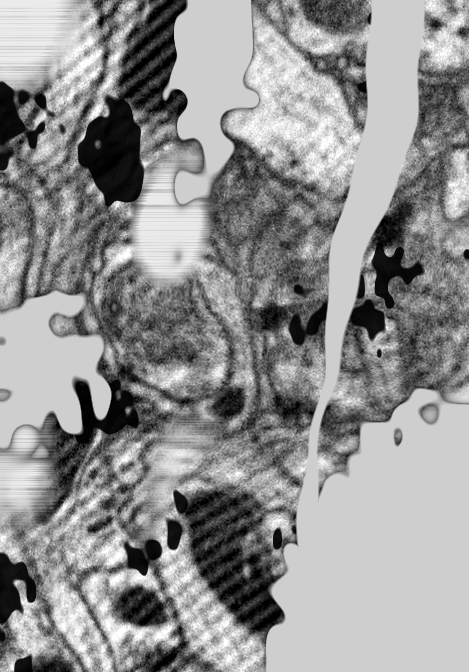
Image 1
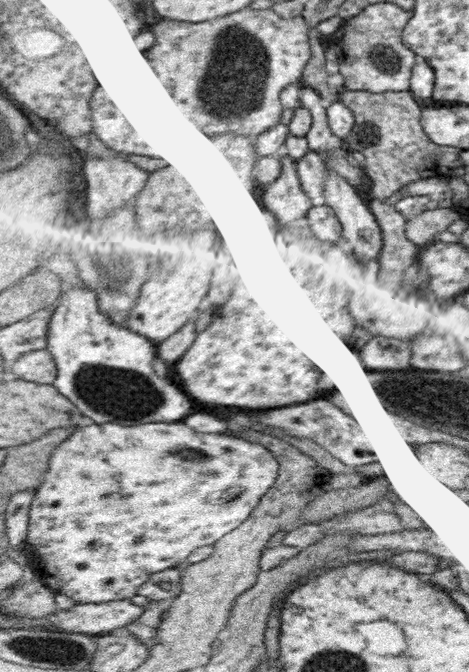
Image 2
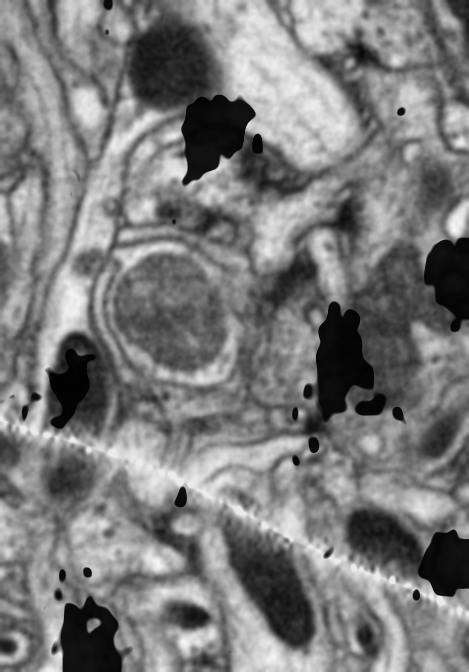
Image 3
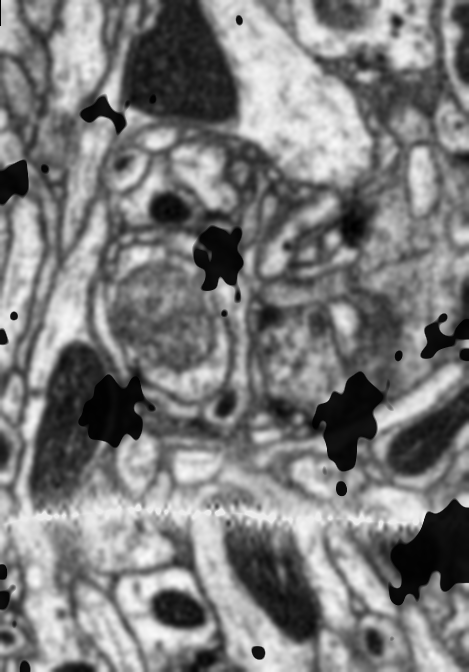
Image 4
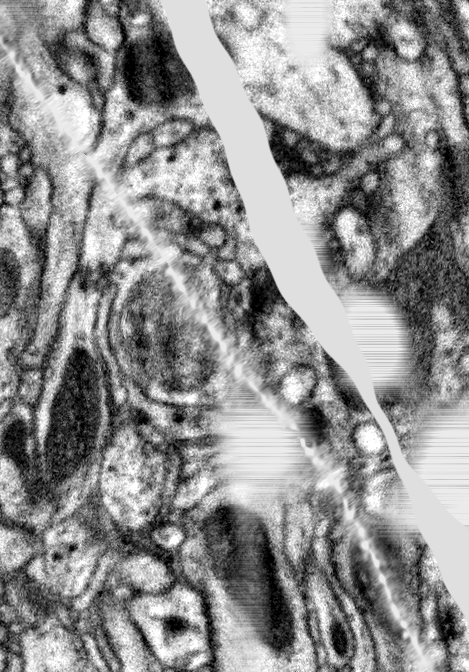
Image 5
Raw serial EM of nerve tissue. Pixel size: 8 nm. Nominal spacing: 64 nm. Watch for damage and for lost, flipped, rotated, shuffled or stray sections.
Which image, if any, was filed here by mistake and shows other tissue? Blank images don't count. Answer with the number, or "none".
2

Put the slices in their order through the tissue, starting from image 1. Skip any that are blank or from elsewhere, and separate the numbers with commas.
1, 4, 3, 5

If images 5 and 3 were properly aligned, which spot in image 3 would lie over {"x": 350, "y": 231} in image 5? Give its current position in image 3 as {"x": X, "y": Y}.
{"x": 319, "y": 246}

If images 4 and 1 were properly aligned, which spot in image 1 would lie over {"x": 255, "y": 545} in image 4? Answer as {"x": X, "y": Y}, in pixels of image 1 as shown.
{"x": 223, "y": 544}

